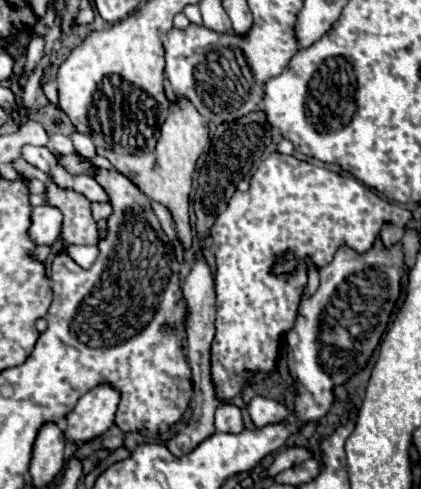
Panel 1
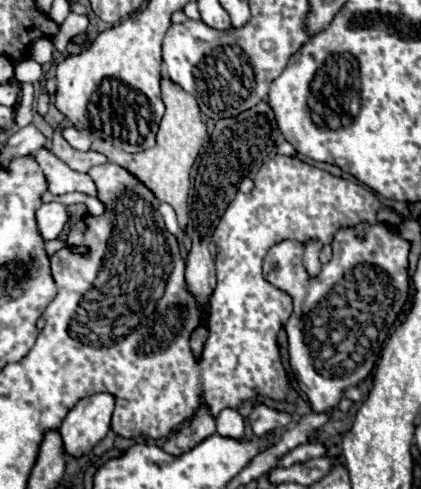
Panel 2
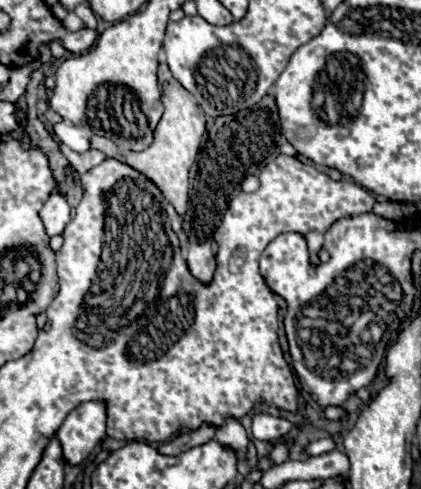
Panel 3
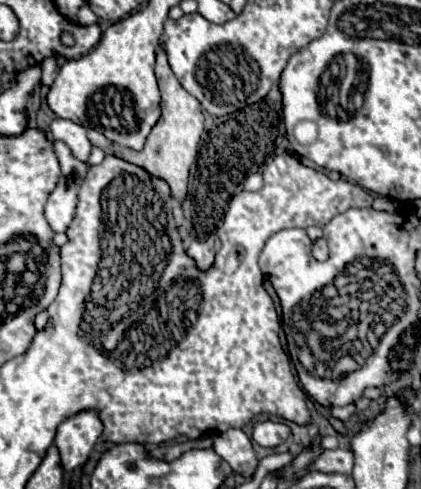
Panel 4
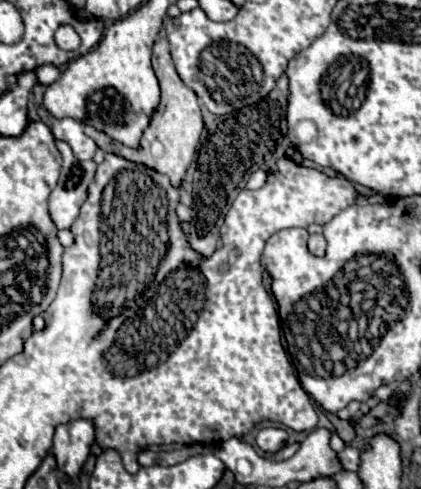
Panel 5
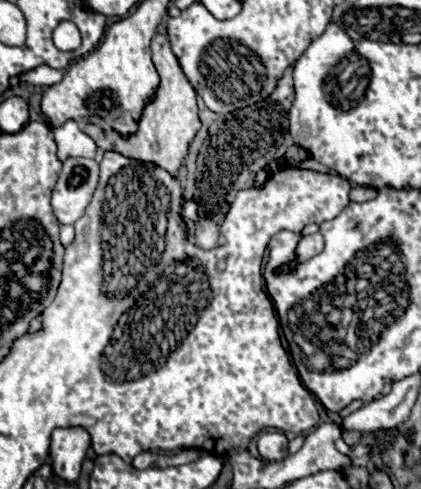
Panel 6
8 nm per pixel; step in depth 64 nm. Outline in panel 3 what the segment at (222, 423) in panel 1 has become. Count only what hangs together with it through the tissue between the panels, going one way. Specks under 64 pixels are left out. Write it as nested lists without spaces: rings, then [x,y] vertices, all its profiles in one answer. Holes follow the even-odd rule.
[[[226,420],[226,424],[216,430],[214,440],[220,446],[232,450],[238,460],[244,460],[246,458],[246,452],[248,452],[248,444],[250,442],[248,442],[246,430],[242,428],[242,424],[238,420]]]

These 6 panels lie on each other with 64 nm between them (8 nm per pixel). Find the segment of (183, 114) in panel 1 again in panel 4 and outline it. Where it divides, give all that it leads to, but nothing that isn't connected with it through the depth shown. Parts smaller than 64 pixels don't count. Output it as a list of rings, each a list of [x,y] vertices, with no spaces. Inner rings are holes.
[[[158,50],[156,52],[156,78],[158,78],[158,86],[162,92],[162,116],[158,118],[156,126],[152,128],[152,132],[146,138],[144,150],[134,152],[130,148],[124,148],[120,144],[110,142],[104,134],[96,132],[96,130],[88,130],[88,138],[94,146],[98,146],[100,150],[104,150],[106,154],[114,154],[120,156],[126,162],[132,162],[136,166],[142,166],[144,170],[148,170],[152,176],[162,178],[170,184],[172,196],[184,200],[186,196],[186,186],[188,186],[188,170],[194,164],[196,156],[198,156],[198,142],[201,140],[204,129],[204,114],[200,110],[200,102],[182,88],[182,84],[178,82],[178,78],[174,76],[168,60],[166,60],[166,52]]]

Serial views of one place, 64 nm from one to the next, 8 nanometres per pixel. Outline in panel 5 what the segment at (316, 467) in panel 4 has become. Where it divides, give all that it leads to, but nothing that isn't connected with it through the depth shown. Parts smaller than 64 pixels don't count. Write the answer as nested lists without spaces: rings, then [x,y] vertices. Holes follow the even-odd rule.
[[[346,446],[342,452],[338,452],[344,470],[356,470],[360,466],[360,448]]]

